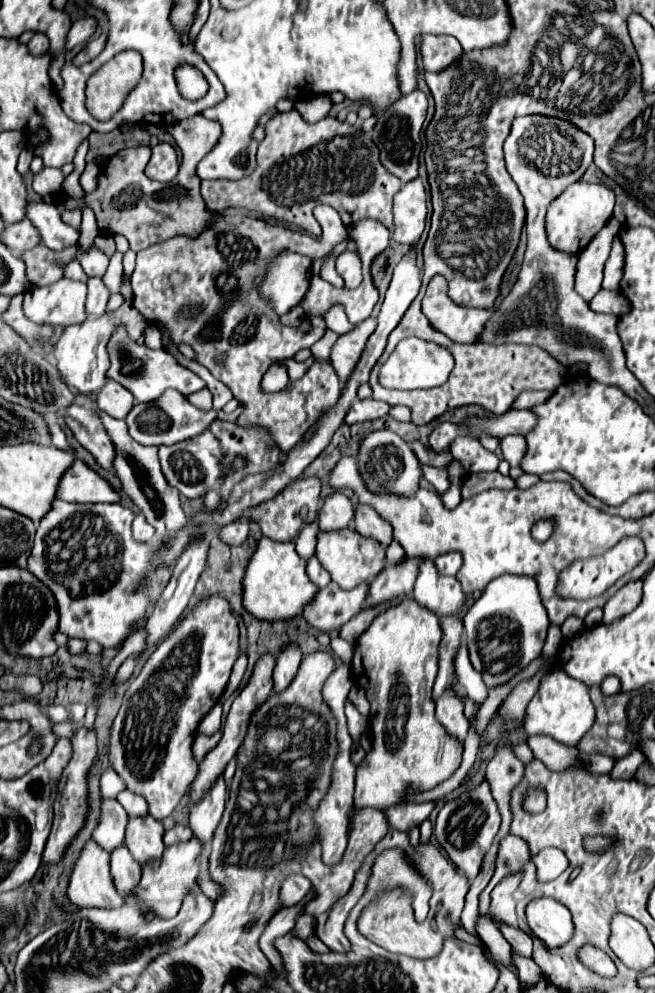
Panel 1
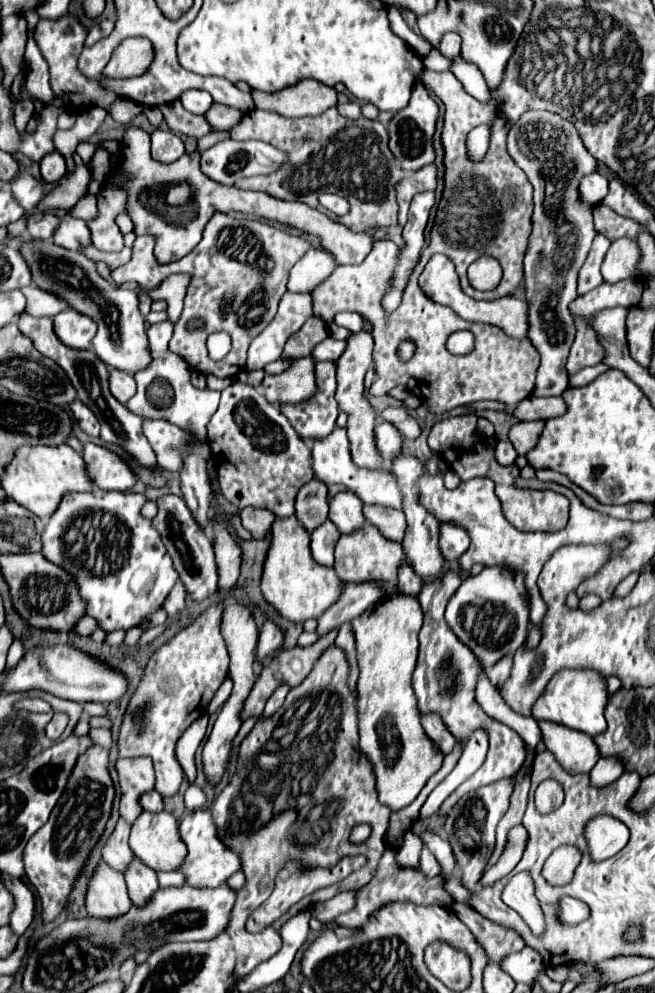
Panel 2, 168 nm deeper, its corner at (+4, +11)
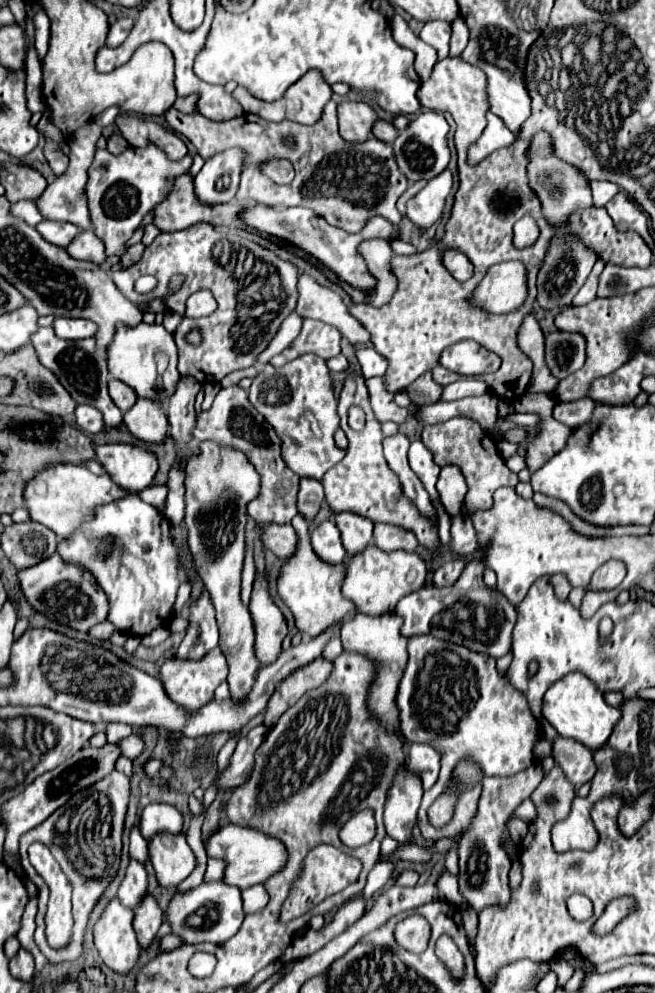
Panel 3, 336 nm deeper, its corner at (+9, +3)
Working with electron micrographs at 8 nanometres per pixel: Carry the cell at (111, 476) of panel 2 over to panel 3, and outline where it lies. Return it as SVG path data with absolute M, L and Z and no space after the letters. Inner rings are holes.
M134 444L98 446L96 460L106 468L116 484L132 492L140 492L150 486L158 472L156 454Z

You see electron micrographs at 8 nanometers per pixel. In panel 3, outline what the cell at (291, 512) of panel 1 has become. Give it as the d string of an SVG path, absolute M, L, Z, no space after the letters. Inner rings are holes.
M240 386L222 388L214 398L212 408L198 416L192 434L198 440L218 440L218 444L234 444L236 448L242 448L250 456L250 462L258 468L258 474L262 476L262 496L258 496L258 500L248 504L248 514L258 524L262 522L286 524L294 518L294 514L298 514L296 494L300 478L286 468L280 456L280 440L274 428L270 428L270 424L252 408L246 390L242 390Z

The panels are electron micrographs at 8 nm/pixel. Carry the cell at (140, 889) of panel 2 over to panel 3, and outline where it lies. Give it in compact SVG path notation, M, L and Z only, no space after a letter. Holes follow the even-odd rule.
M150 896L150 900L146 900L146 904L138 908L138 912L134 912L134 930L142 950L148 950L154 944L160 926L162 926L162 910Z

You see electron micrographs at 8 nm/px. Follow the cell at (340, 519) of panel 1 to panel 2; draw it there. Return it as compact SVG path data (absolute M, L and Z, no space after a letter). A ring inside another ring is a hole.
M341 490L329 498L329 520L339 528L341 534L351 532L365 522L361 506L363 502L351 490Z

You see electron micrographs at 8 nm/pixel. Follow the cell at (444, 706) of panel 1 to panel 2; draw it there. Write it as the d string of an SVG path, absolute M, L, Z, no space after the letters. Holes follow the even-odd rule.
M425 714L421 718L421 724L423 724L427 736L439 746L439 750L443 754L449 754L453 744L455 744L455 736L449 732L449 728L443 722L443 718L437 716L437 714Z

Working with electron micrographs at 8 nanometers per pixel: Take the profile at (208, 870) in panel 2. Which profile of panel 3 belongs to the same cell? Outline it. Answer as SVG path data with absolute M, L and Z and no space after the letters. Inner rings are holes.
M226 824L218 832L214 832L206 842L206 852L208 856L224 858L228 862L224 880L230 880L230 884L238 884L240 888L266 882L270 876L278 874L288 862L288 850L278 838L268 836L256 828L238 826L238 824Z

